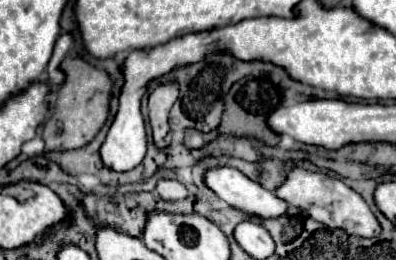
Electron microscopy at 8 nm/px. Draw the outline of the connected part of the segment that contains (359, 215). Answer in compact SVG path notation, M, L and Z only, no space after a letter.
M294 166L286 174L284 182L274 190L274 194L292 206L308 210L308 214L312 214L312 218L316 218L318 222L324 222L326 226L342 228L348 234L356 234L356 236L364 236L364 238L372 238L372 236L380 234L380 224L374 218L368 204L362 200L360 194L356 194L352 188L348 188L340 178Z

